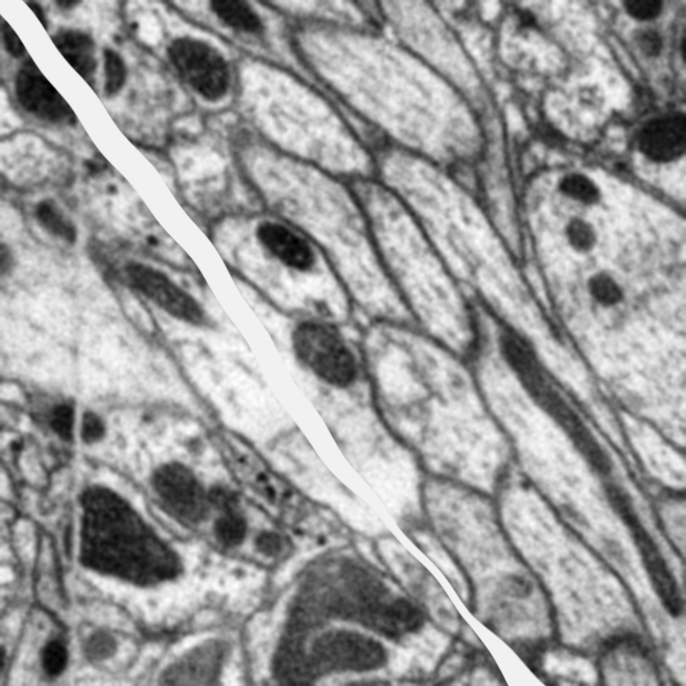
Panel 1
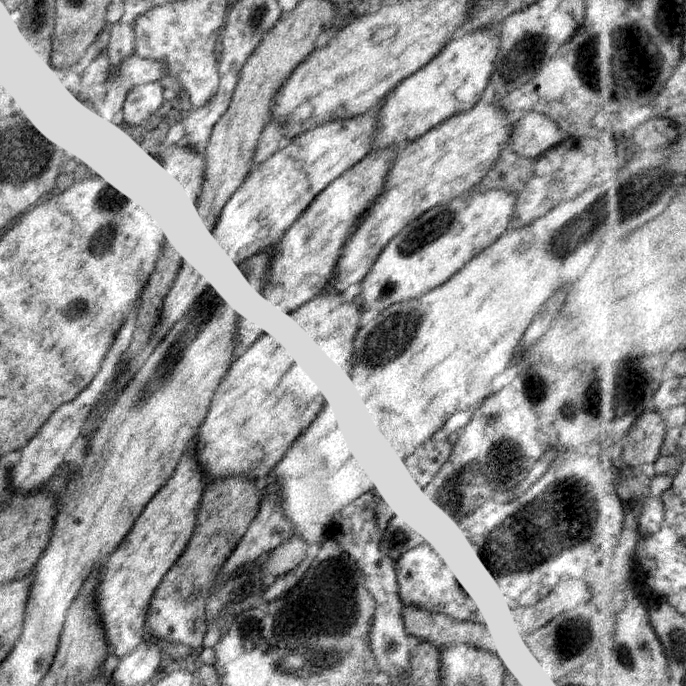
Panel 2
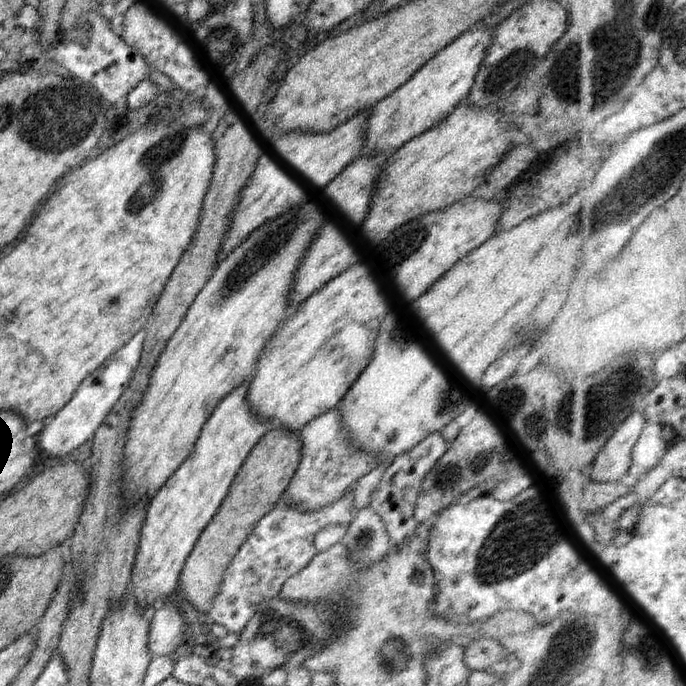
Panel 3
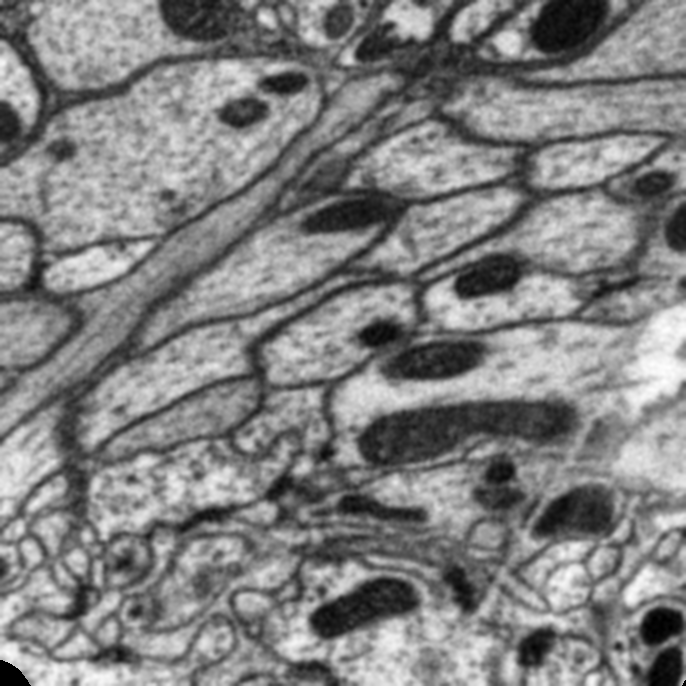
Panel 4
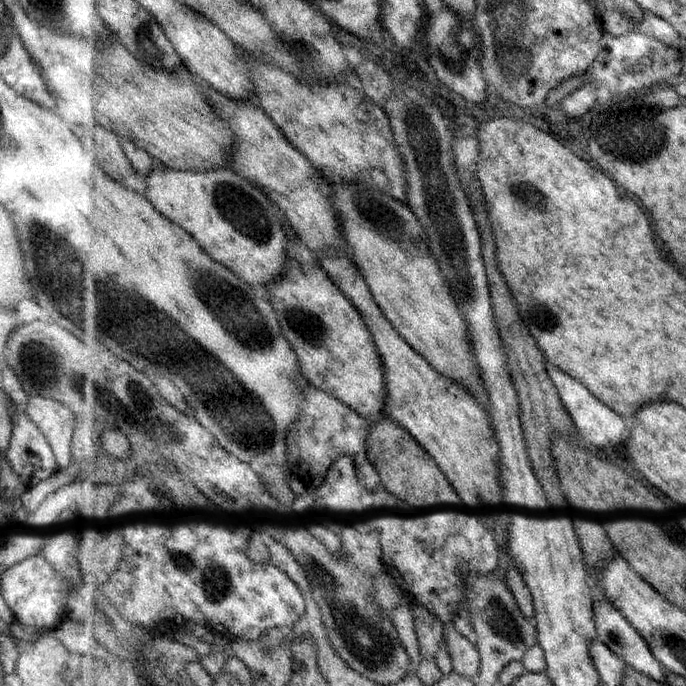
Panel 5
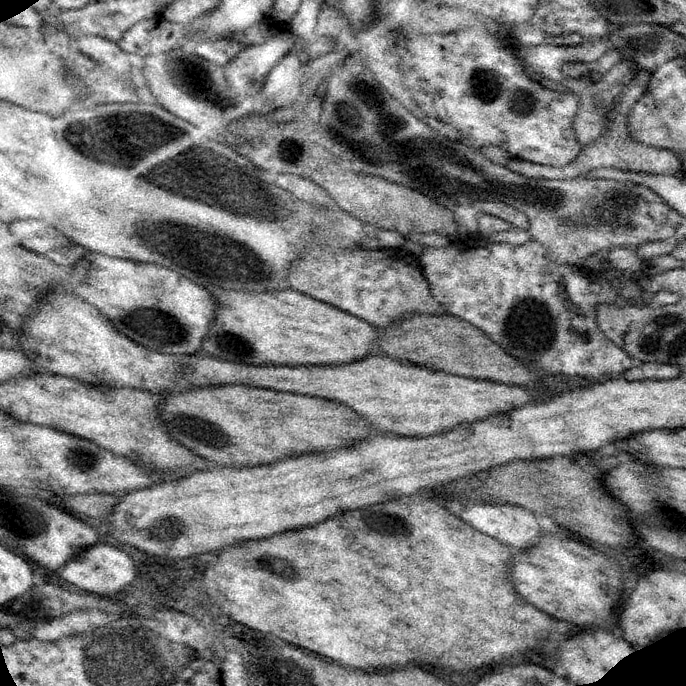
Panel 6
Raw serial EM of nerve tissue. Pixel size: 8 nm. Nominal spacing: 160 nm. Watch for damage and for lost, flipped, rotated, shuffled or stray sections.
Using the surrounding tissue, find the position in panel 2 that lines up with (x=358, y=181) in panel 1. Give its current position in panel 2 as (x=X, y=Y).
(x=352, y=181)

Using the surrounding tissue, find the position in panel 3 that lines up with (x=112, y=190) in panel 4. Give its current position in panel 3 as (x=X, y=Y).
(x=76, y=319)

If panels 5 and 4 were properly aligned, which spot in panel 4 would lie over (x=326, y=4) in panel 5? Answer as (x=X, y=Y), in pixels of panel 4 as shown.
(x=530, y=54)

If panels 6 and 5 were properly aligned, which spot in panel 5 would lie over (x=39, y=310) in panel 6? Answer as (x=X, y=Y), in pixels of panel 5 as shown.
(x=162, y=102)

